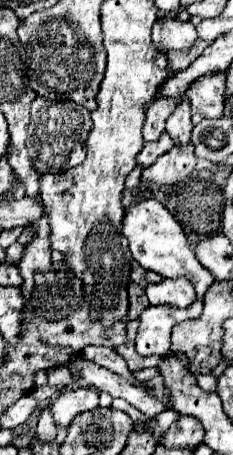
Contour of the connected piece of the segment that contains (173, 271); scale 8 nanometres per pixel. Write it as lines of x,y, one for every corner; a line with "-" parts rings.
150,198
150,200
142,200
142,202
126,208
126,214
122,220
122,232
130,242
130,252
132,252
134,260
140,266
154,270
166,278
178,278
178,276
188,278
194,284
198,298
202,300
206,288
214,282
214,276
208,270
204,270
202,264
196,260
194,252
188,248
182,226
168,212
168,208
164,204

